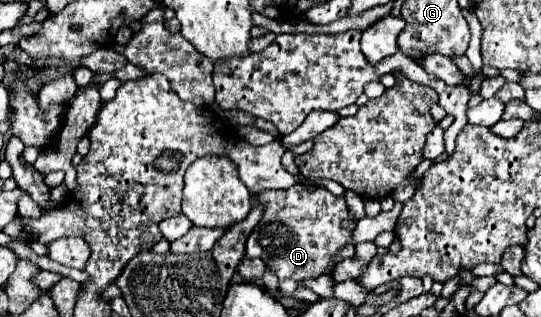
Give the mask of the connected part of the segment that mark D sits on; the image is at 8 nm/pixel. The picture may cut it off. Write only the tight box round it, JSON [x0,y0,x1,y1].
[247,186,357,280]

